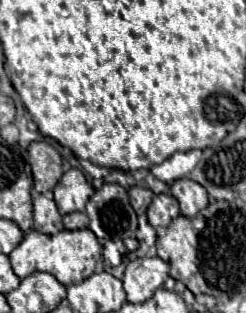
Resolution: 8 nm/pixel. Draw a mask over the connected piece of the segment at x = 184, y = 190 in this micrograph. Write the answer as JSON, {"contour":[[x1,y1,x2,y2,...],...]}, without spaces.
{"contour":[[177,179,171,183,171,195,179,201,181,213,185,217,195,217,201,209,207,207,207,191,193,179]]}

